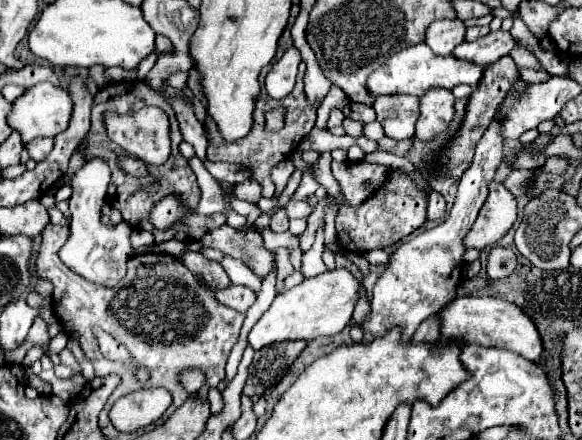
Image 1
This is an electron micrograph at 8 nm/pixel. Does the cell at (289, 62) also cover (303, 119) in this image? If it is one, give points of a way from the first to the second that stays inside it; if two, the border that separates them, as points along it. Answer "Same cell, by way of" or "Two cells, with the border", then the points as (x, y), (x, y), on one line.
Two cells, with the border (268, 94), (277, 101), (288, 96), (294, 89), (301, 61)

